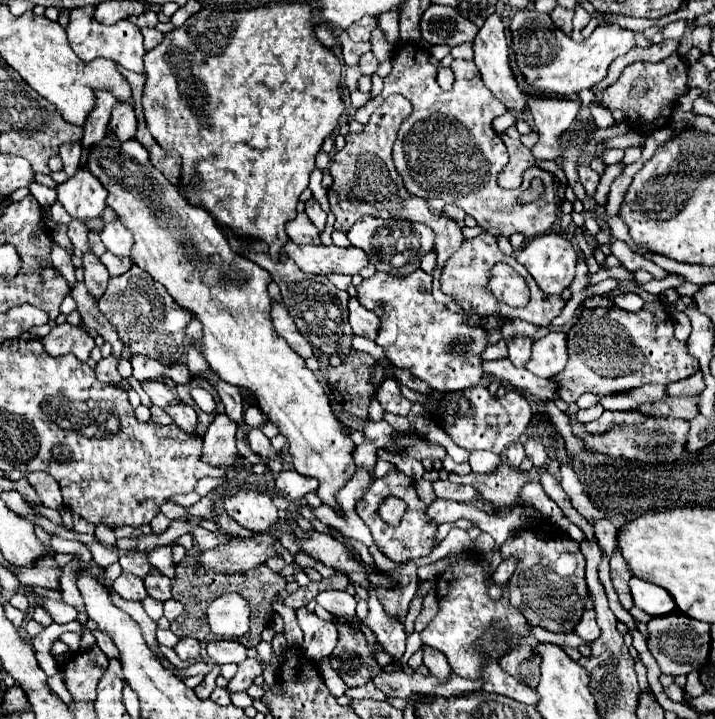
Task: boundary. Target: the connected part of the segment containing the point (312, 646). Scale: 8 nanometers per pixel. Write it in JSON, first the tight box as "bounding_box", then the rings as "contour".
{"bounding_box":[296,607,338,662],"contour":[[[305,607],[296,610],[298,624],[304,630],[302,650],[308,654],[308,658],[312,658],[314,662],[320,662],[334,650],[338,642],[338,634],[336,634],[334,622],[312,615],[315,614],[309,612]]]}

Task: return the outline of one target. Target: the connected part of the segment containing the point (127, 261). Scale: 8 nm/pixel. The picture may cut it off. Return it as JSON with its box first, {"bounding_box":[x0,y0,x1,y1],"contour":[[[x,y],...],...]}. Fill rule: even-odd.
{"bounding_box":[100,252,134,276],"contour":[[[110,252],[102,254],[100,260],[108,268],[110,276],[120,276],[120,274],[128,272],[132,268],[132,264],[134,264],[132,258],[128,258],[128,256],[116,256],[116,254],[110,254]]]}

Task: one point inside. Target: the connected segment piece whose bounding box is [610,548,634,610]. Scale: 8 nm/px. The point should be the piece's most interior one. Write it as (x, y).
(621, 573)

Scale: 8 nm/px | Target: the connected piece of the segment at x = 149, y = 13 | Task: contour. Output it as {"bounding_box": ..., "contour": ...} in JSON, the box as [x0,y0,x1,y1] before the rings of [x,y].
{"bounding_box":[128,10,158,28],"contour":[[[144,10],[144,14],[140,14],[140,16],[130,16],[128,20],[130,20],[134,26],[138,26],[138,28],[154,28],[154,26],[158,24],[158,16],[156,16],[154,10]]]}

